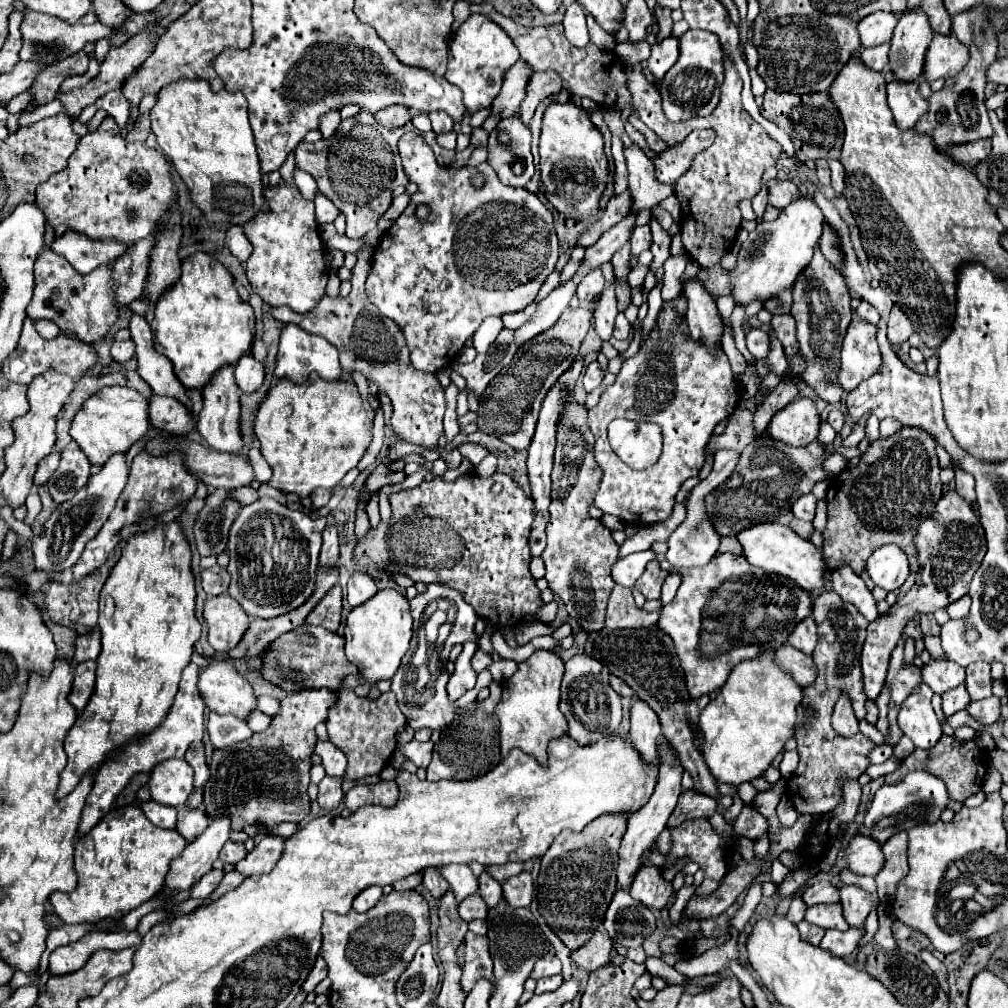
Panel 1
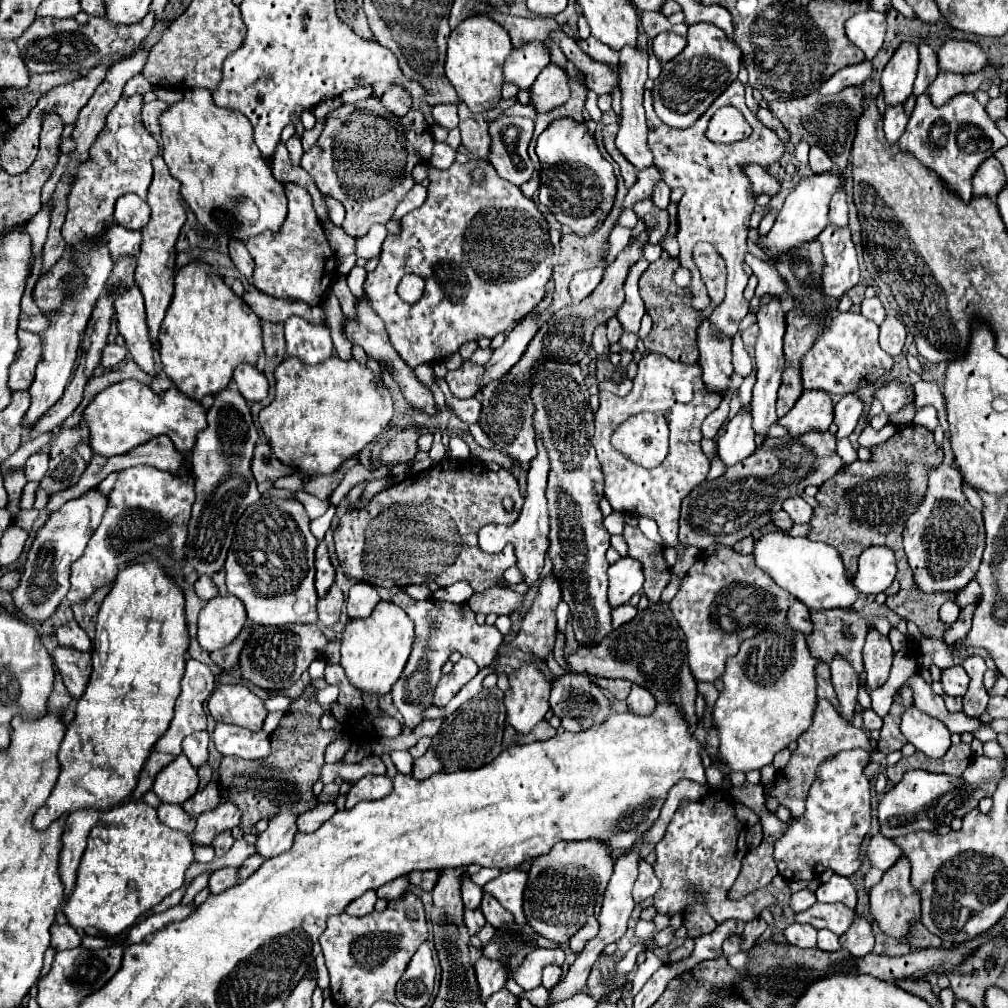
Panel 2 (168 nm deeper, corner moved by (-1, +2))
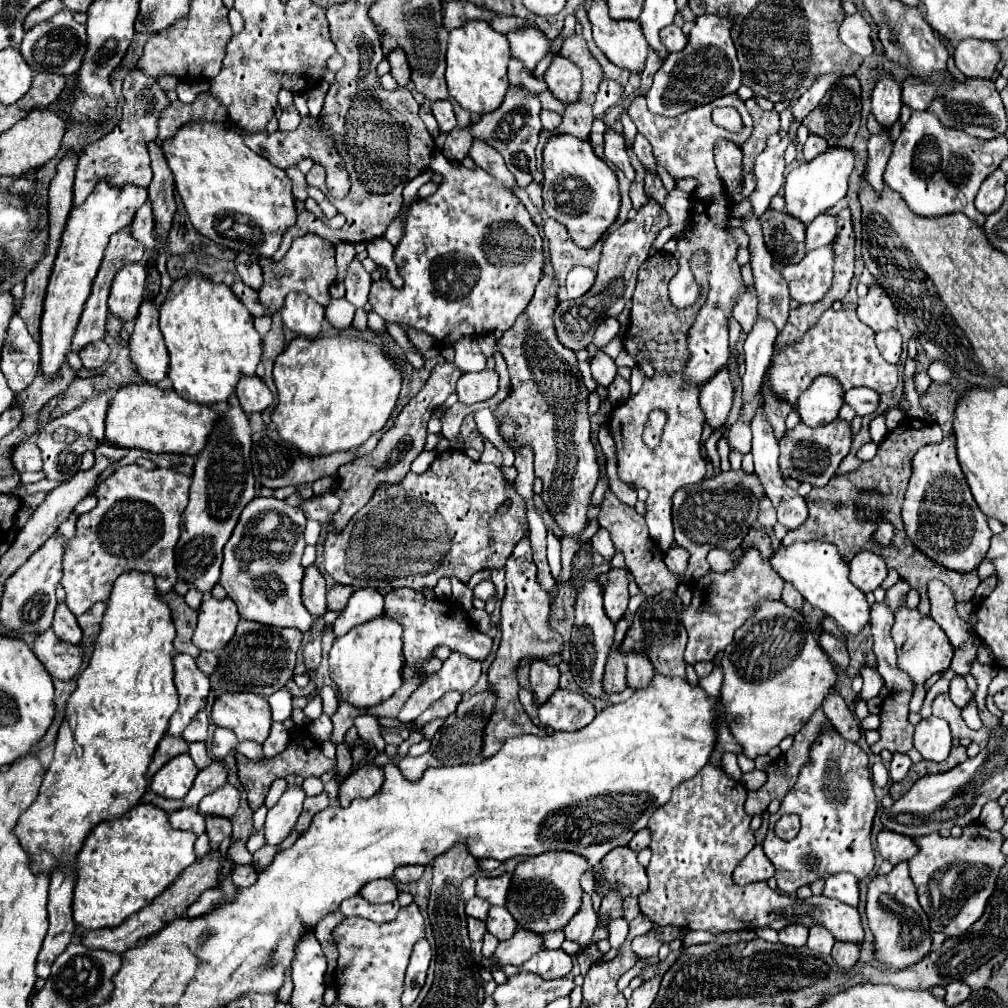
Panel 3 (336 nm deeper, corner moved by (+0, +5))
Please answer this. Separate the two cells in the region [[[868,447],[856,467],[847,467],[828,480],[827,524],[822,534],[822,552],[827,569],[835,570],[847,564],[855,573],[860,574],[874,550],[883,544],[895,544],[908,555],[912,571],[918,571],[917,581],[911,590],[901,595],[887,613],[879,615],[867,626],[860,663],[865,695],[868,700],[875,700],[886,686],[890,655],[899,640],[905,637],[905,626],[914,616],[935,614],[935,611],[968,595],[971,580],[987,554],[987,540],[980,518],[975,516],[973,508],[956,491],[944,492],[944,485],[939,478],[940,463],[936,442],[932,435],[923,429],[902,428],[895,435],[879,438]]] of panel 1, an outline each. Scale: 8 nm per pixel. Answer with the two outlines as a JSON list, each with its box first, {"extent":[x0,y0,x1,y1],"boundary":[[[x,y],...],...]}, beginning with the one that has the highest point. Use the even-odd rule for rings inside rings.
[{"extent":[823,428,944,573],"boundary":[[[902,428],[891,437],[879,438],[868,446],[856,467],[847,467],[833,479],[828,480],[826,493],[827,524],[823,536],[823,558],[827,569],[835,570],[847,564],[855,573],[864,571],[867,559],[883,544],[895,544],[908,555],[910,568],[917,570],[918,554],[915,546],[917,528],[933,515],[941,500],[944,485],[939,478],[940,463],[936,442],[932,435],[918,428]]]},{"extent":[860,492,987,700],"boundary":[[[943,492],[941,500],[937,502],[934,513],[922,522],[917,528],[914,540],[917,546],[918,564],[917,581],[911,590],[901,595],[895,605],[892,605],[884,615],[879,615],[874,621],[869,622],[866,631],[865,643],[862,647],[860,663],[862,669],[862,681],[864,692],[869,700],[875,700],[879,697],[882,690],[886,686],[886,677],[888,674],[888,666],[890,663],[890,655],[897,647],[899,640],[905,637],[905,626],[909,624],[912,617],[920,614],[935,614],[935,611],[944,609],[968,595],[969,585],[975,576],[975,572],[983,562],[985,554],[987,554],[987,540],[985,530],[981,526],[980,518],[978,519],[973,513],[973,508],[963,500],[957,492]]]}]

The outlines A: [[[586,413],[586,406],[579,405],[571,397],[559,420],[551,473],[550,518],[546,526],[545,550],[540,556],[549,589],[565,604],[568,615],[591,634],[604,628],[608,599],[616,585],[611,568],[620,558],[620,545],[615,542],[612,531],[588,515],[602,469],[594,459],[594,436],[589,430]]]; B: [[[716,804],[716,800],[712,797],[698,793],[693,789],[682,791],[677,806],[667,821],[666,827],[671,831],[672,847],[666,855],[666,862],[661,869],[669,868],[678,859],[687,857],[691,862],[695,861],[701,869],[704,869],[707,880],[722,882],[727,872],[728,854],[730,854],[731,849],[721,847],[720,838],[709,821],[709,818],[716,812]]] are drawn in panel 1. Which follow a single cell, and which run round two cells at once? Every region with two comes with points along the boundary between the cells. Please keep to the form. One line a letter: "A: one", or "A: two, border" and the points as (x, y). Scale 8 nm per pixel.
A: one
B: two, border (708, 818), (697, 817), (685, 820), (670, 829)

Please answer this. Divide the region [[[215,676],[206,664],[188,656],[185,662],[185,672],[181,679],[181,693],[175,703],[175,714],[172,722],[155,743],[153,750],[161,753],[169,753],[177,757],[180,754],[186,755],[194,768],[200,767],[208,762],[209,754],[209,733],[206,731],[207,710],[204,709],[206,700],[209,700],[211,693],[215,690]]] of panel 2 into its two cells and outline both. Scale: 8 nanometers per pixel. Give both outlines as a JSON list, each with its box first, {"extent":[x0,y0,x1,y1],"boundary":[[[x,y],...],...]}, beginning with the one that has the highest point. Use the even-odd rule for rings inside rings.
[{"extent":[153,656,215,757],"boundary":[[[188,656],[185,662],[185,672],[181,679],[181,693],[175,703],[175,714],[172,722],[155,743],[153,750],[161,753],[169,753],[177,757],[182,754],[182,741],[185,737],[189,737],[193,733],[206,730],[207,710],[204,709],[206,700],[209,700],[211,693],[215,690],[215,676],[206,664]]]},{"extent":[182,730,209,768],"boundary":[[[206,730],[198,731],[185,737],[182,741],[182,754],[186,755],[194,768],[208,762],[209,733]]]}]

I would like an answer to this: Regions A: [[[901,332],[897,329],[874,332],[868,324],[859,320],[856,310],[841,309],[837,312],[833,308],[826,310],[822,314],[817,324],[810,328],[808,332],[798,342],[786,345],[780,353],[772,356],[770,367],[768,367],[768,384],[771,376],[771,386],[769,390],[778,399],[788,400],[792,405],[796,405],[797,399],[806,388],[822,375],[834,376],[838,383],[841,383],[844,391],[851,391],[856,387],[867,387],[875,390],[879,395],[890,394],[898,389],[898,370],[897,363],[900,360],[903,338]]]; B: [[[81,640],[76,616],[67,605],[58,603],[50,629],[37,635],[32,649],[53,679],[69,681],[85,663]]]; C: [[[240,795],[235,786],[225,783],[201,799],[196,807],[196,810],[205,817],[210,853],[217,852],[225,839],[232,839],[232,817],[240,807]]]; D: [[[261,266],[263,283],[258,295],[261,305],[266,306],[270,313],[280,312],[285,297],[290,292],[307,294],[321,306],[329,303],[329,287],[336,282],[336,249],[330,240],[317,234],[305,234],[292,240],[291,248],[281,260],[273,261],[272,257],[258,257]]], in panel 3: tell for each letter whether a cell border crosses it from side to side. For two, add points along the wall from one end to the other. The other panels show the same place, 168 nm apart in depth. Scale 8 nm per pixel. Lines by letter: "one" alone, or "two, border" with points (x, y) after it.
A: two, border (876, 333), (874, 344), (877, 350), (889, 362), (896, 364)
B: two, border (49, 629), (60, 639), (79, 645)
C: two, border (204, 815), (214, 814), (231, 819)
D: one

